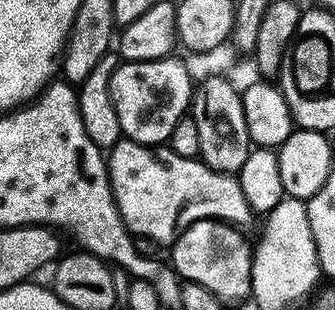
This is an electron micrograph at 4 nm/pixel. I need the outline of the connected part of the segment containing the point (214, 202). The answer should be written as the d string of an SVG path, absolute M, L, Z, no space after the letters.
M123 140L109 151L110 185L114 187L114 198L118 201L118 211L130 233L137 238L148 238L159 248L173 247L180 236L197 222L220 221L243 232L250 232L260 215L248 204L244 188L240 188L237 177L232 174L221 174L198 158L185 158L174 150L162 146L145 146L139 142Z

